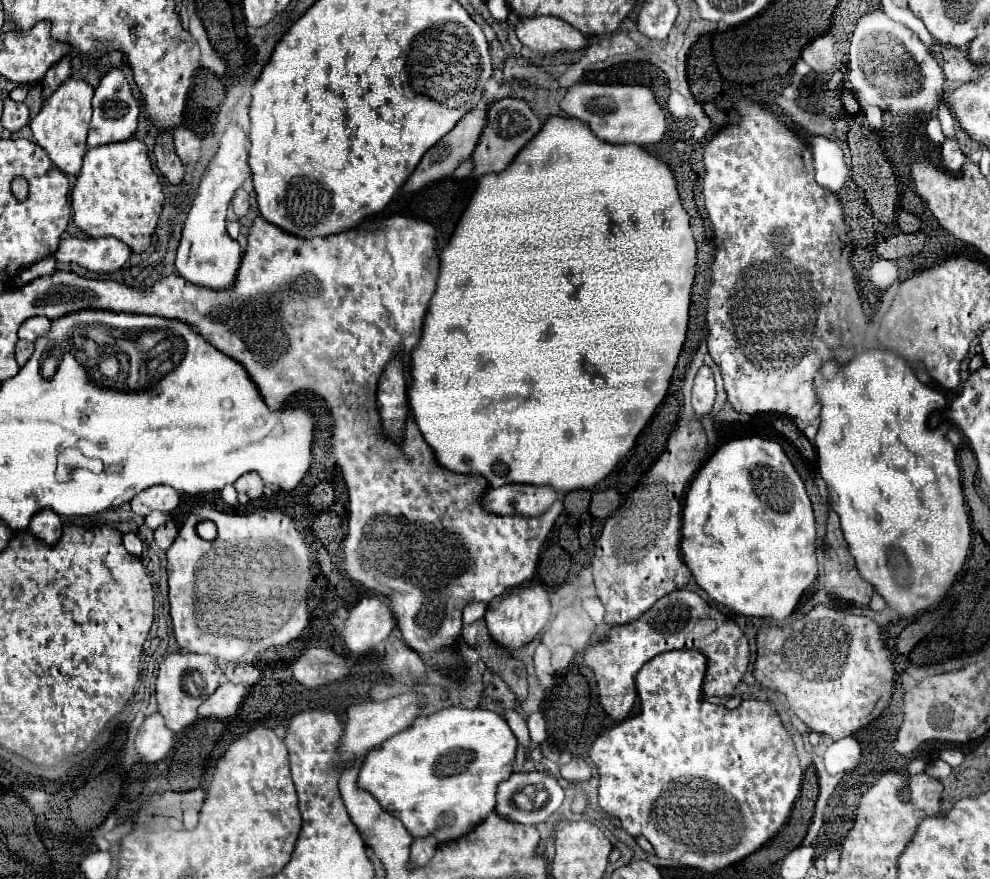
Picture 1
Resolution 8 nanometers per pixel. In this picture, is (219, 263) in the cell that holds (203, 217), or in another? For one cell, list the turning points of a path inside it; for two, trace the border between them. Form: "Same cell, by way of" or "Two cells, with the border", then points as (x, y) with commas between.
Same cell, by way of (216, 250)

